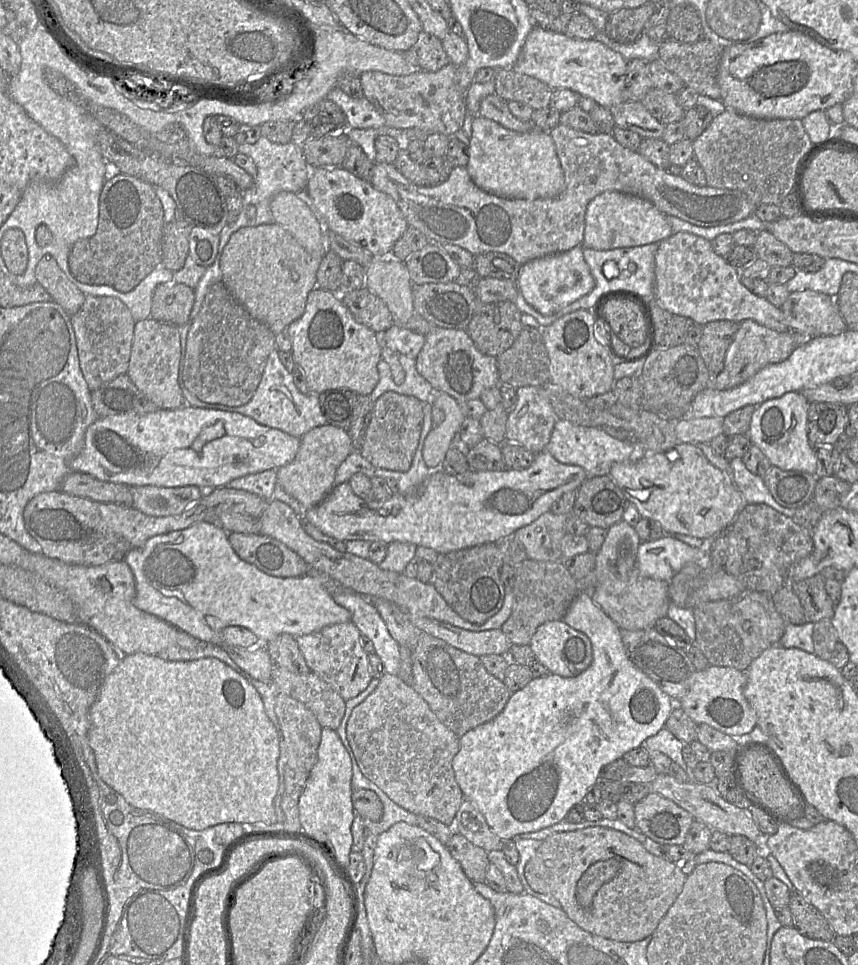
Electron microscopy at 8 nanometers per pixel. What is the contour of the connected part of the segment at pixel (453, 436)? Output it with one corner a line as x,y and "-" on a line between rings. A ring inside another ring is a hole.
435,392
431,402
444,412
445,419
429,432
422,456
428,468
440,469
447,451
458,441
458,432
466,416
459,403
446,393

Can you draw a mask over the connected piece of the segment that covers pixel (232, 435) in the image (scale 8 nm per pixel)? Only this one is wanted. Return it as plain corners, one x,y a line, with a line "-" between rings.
183,405
175,409
158,409
144,415
99,417
84,437
80,453
70,462
74,472
81,472
102,481
127,486
181,487
194,485
203,490
226,487
233,479
277,470
292,462
299,450
300,438
258,424
238,413

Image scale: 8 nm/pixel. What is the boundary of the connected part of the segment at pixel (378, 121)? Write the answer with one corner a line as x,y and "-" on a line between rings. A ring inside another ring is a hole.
336,86
327,94
326,98
343,110
347,128
378,129
386,125
384,117
365,97
352,98

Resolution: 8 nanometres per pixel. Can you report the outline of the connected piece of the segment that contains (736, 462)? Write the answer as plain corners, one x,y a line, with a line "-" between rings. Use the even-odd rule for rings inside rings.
735,458
729,462
732,470
732,481
747,504
765,504
789,518
795,517
796,510
777,503
765,485
763,477
751,473
742,459

